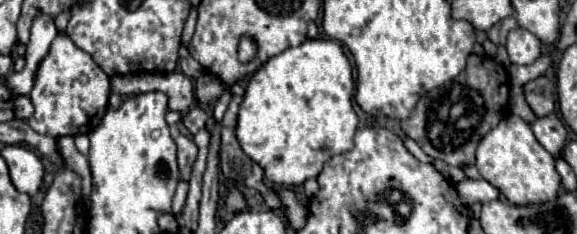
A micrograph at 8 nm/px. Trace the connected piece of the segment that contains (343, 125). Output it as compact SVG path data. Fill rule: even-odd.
M307 39L299 47L271 57L251 79L243 95L237 115L235 135L243 151L263 169L265 177L275 185L297 187L317 177L331 155L349 151L357 131L357 115L353 111L353 67L341 45L331 39Z

